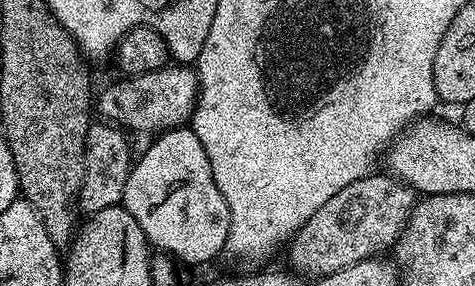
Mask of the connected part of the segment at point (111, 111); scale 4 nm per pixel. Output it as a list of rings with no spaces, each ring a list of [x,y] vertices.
[[[168,63],[164,69],[149,71],[138,75],[128,76],[127,81],[115,81],[103,94],[98,94],[97,109],[104,113],[106,120],[118,123],[120,126],[131,129],[152,129],[152,134],[158,135],[168,129],[177,129],[190,122],[195,103],[199,100],[199,75],[190,64]]]

